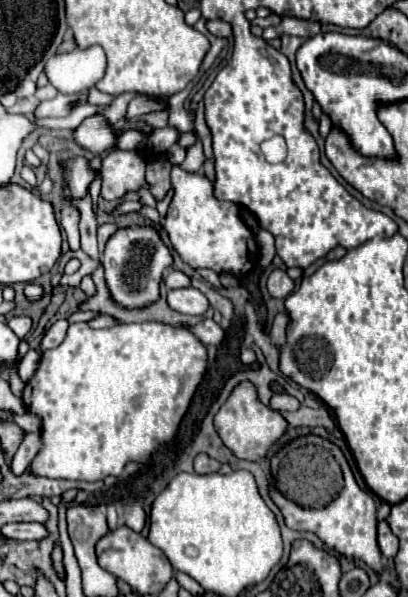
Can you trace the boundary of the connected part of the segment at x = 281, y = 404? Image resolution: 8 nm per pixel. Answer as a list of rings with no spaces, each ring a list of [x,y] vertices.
[[[274,394],[270,400],[270,408],[278,410],[278,412],[286,412],[286,410],[298,410],[300,402],[290,396],[290,394]]]

